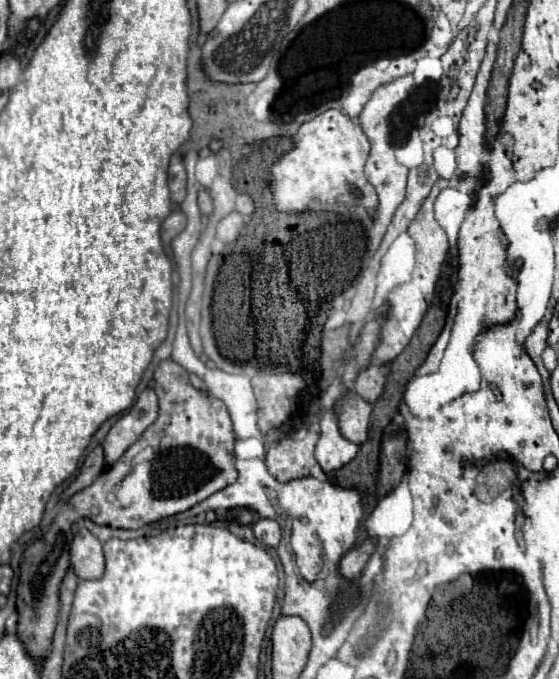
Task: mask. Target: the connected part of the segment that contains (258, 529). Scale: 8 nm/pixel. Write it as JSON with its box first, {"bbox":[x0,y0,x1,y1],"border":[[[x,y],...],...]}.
{"bbox":[252,519,282,547],"border":[[[260,519],[260,521],[256,521],[252,525],[252,531],[254,531],[256,539],[262,545],[266,545],[266,547],[276,547],[278,541],[280,541],[280,537],[282,537],[278,523],[272,521],[272,519]]]}

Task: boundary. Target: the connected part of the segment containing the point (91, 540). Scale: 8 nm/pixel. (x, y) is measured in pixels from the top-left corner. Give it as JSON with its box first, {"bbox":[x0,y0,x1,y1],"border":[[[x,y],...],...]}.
{"bbox":[70,527,104,579],"border":[[[86,527],[70,543],[70,567],[78,579],[100,579],[104,573],[102,543]]]}

